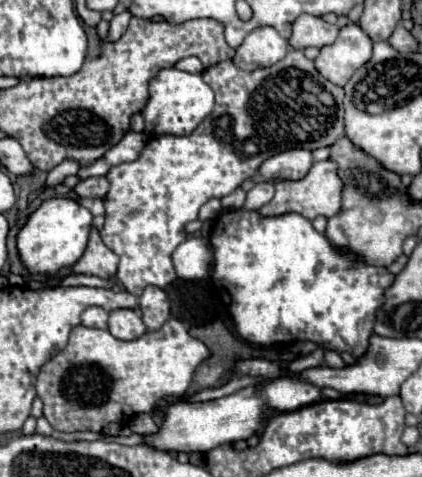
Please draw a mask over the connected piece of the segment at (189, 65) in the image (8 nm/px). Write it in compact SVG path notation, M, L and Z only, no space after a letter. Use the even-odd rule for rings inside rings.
M195 56L179 60L179 62L175 64L175 68L177 68L177 70L185 70L185 72L191 72L191 74L201 74L201 72L203 72L203 66L201 66L201 62L199 62Z

